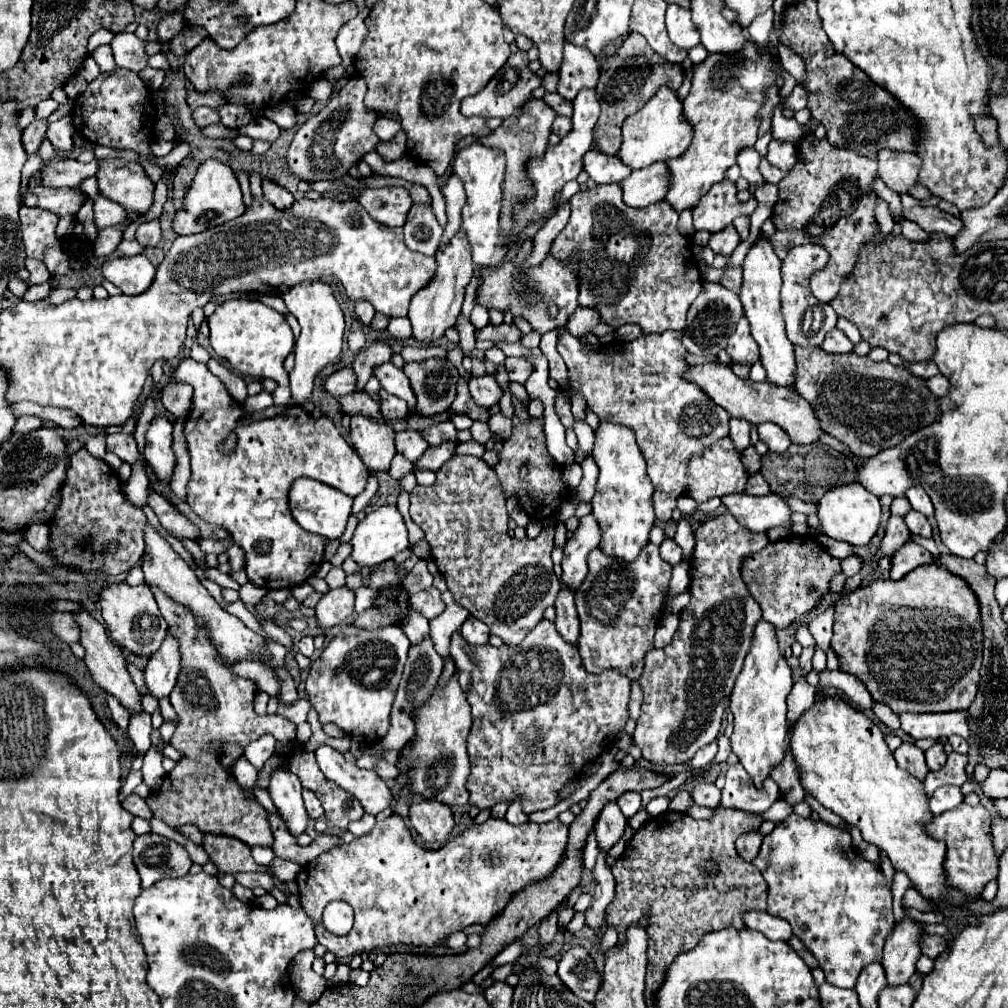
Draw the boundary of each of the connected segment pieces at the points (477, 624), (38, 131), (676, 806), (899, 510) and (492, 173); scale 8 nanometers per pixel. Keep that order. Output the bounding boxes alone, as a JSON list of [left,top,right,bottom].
[[460,617,490,645],[22,119,48,155],[670,791,694,813],[890,497,912,517],[454,143,508,267]]

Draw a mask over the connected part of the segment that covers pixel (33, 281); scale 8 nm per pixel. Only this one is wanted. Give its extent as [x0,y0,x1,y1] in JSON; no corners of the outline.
[24,257,50,286]

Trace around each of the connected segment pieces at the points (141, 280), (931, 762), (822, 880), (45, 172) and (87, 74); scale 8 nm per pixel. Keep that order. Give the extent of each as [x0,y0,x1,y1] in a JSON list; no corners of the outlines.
[[102,255,154,295],[926,745,946,771],[754,813,894,989],[40,159,98,187],[80,57,100,83]]

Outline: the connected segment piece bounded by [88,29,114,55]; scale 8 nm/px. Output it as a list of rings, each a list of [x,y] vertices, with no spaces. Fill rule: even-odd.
[[[98,29],[92,37],[90,37],[90,41],[88,41],[88,53],[92,55],[94,53],[94,49],[98,47],[98,45],[104,45],[104,43],[110,43],[112,41],[112,33],[110,31],[106,31],[106,29]]]

